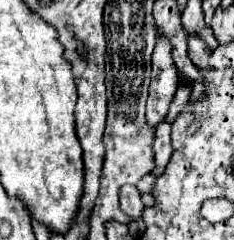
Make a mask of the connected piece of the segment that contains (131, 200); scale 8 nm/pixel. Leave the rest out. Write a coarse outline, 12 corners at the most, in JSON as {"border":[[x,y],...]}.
{"border":[[135,186],[119,192],[121,210],[139,220],[145,204]]}

